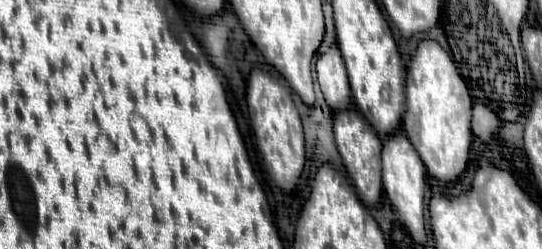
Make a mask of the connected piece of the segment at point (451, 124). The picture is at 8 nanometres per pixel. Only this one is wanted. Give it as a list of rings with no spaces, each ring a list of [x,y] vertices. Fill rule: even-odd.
[[[426,40],[418,46],[410,60],[406,76],[406,114],[404,132],[414,144],[420,160],[424,162],[430,176],[440,182],[456,180],[468,162],[472,130],[472,98],[458,74],[454,60],[434,40]]]

